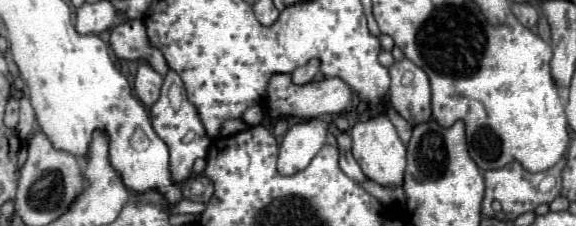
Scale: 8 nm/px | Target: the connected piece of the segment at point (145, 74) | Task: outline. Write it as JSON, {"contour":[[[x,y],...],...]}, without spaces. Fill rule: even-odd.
{"contour":[[[147,62],[141,64],[137,68],[137,74],[135,74],[135,92],[137,92],[137,98],[145,104],[145,106],[153,106],[159,98],[159,92],[161,92],[161,84],[163,84],[163,78],[159,72],[155,72]]]}

